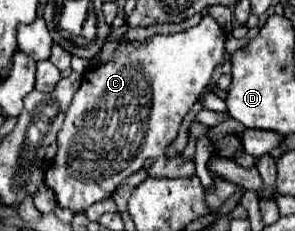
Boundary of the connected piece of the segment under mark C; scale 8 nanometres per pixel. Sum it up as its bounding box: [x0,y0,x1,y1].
[45,16,225,214]

